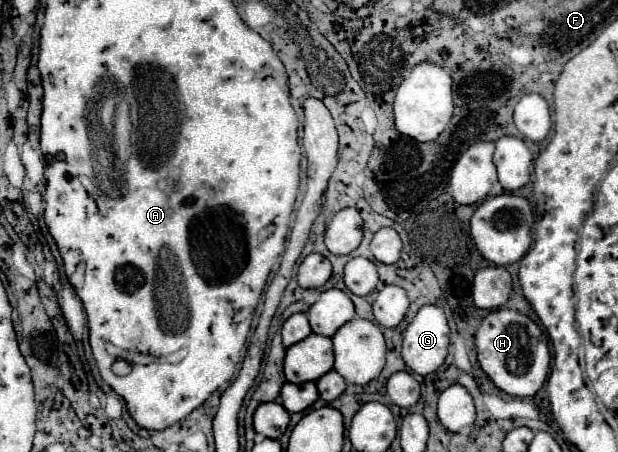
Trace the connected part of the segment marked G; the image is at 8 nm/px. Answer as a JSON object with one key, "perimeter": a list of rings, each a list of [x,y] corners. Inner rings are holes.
{"perimeter":[[[422,306],[404,332],[402,358],[414,374],[426,376],[444,362],[448,344],[450,328],[444,312],[438,306]]]}

